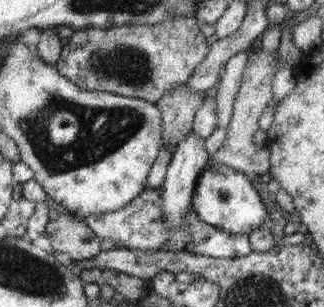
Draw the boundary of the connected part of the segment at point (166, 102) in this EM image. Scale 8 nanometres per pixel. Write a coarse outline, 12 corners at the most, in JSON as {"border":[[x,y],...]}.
{"border":[[171,86],[156,102],[162,146],[189,134],[207,93]]}

